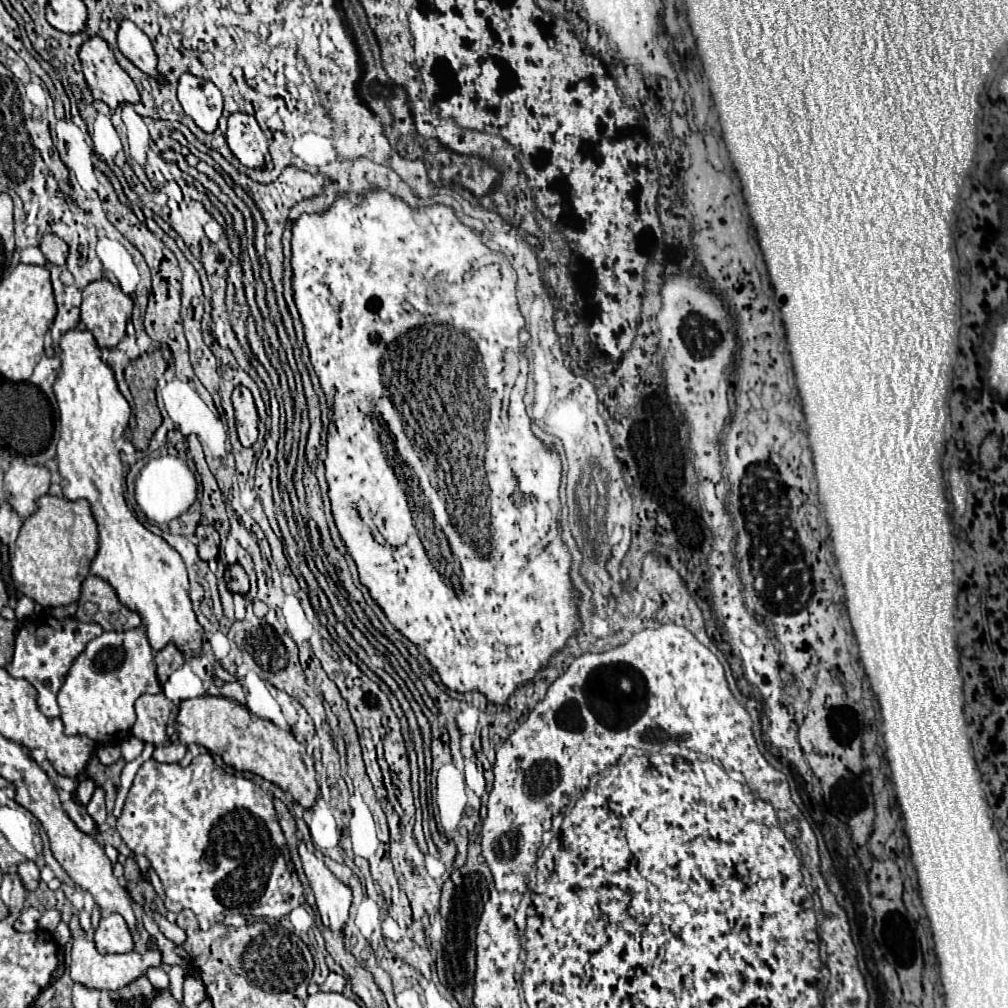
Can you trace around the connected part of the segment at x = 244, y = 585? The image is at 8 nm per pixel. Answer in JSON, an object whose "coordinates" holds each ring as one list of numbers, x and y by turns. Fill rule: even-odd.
{"coordinates":[[239,563,227,567,227,571,225,571,225,583,227,583,227,589,229,589,231,593,247,595,247,591,249,591,247,573,243,571,243,567,241,567]]}

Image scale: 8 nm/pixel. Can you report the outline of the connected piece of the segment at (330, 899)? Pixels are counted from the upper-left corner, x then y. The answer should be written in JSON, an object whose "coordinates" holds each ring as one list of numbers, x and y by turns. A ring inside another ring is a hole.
{"coordinates":[[303,841,299,843,299,857,303,861,309,885,315,893,323,925,329,927,331,931,341,933,349,919,349,907,353,901,351,889,345,883,341,883,321,859,317,859,311,851,307,851]]}

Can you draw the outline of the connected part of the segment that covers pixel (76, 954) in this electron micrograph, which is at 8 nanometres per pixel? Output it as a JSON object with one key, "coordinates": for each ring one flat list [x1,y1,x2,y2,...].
{"coordinates":[[73,917,69,921,69,929,73,935,73,949,71,949,71,979,75,983,81,983,89,989,109,989,109,991,117,991,123,989,125,985,133,983,137,977,147,973,147,967,157,967,161,965,161,953,159,950,147,950,143,955,139,955,137,951,131,953,123,953,123,955,101,955,95,947,93,939,87,939,85,931,79,925,79,919]]}

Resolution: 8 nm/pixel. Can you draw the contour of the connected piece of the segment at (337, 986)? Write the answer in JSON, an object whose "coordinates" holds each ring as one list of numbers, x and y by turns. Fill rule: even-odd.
{"coordinates":[[329,973,329,977,325,979,323,985,319,985,321,991,335,991,335,993,343,993,345,989,345,977,337,975,337,973]]}

